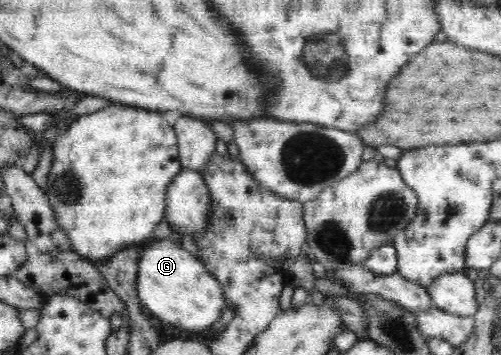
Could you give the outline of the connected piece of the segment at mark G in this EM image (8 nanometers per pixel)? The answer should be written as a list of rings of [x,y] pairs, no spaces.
[[[168,236],[164,239],[151,238],[140,245],[138,263],[137,294],[143,307],[147,305],[157,318],[169,321],[183,331],[199,335],[213,331],[211,327],[219,319],[228,299],[224,287],[205,270],[198,256]]]

